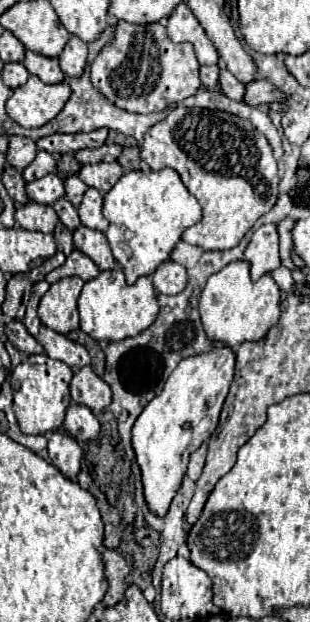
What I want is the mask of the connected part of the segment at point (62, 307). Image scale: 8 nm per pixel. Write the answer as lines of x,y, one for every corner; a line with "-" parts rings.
63,277
53,283
39,301
41,323
63,335
79,329
77,297
83,283
85,281
81,277

